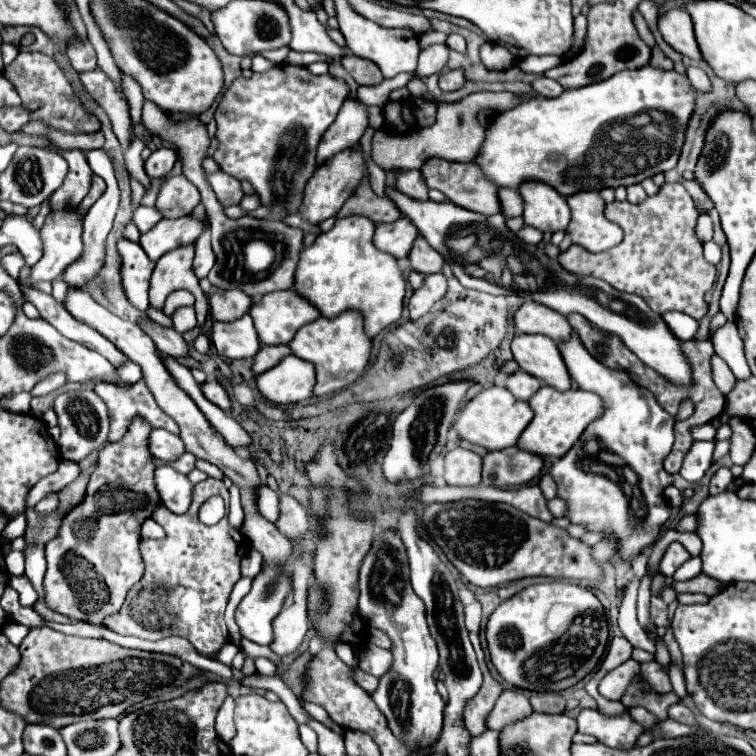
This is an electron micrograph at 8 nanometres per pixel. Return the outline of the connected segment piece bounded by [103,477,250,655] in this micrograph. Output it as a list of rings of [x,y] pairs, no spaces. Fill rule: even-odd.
[[[209,477],[195,485],[193,503],[185,515],[175,515],[165,505],[155,509],[153,515],[157,515],[157,523],[165,529],[167,537],[163,541],[141,541],[145,575],[129,591],[121,611],[105,619],[103,625],[107,629],[149,641],[179,635],[203,655],[215,655],[227,643],[229,633],[223,613],[233,585],[241,579],[239,561],[250,547],[243,535],[229,525],[227,517],[211,527],[199,521],[199,507],[213,495],[219,495],[225,503],[229,503],[229,491],[223,481]]]

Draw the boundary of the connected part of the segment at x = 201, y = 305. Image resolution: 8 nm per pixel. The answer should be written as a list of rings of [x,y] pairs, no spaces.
[[[195,243],[173,249],[157,261],[157,267],[151,277],[149,303],[155,309],[163,309],[163,303],[169,295],[169,289],[187,289],[195,295],[195,312],[197,326],[203,327],[209,311],[209,303],[203,289],[199,287],[199,279],[193,273],[193,255]]]

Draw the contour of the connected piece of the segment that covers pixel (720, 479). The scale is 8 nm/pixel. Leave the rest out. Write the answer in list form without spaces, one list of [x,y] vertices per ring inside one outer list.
[[[719,467],[719,471],[711,477],[711,485],[709,485],[709,495],[719,495],[727,489],[727,485],[733,481],[733,473],[729,467]]]

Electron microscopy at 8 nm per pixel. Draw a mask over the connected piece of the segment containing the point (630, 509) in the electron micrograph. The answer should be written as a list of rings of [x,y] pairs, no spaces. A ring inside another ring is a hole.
[[[573,333],[573,337],[567,343],[559,343],[559,349],[571,379],[577,381],[579,389],[597,393],[605,401],[605,413],[585,429],[581,439],[571,447],[567,455],[553,463],[551,477],[557,485],[557,497],[567,503],[567,519],[573,525],[581,523],[587,531],[605,533],[605,539],[613,537],[617,541],[617,555],[623,561],[631,561],[659,537],[661,527],[671,515],[671,507],[663,499],[663,489],[667,485],[673,485],[673,475],[665,473],[663,461],[669,455],[675,441],[673,423],[690,417],[694,412],[694,405],[685,399],[676,416],[665,413],[653,394],[635,385],[625,371],[607,369],[597,359],[593,359],[585,351],[577,333]],[[589,439],[601,441],[607,451],[623,457],[623,461],[637,473],[641,491],[639,503],[631,503],[623,489],[605,475],[585,473],[579,467],[579,453]]]

